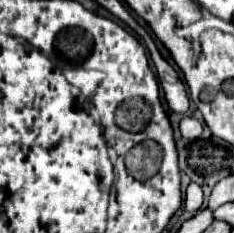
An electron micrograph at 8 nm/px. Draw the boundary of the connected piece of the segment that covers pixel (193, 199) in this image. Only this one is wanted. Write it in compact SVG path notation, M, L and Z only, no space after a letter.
M190 183L186 189L186 199L184 199L186 211L198 211L202 207L202 189L196 183Z

